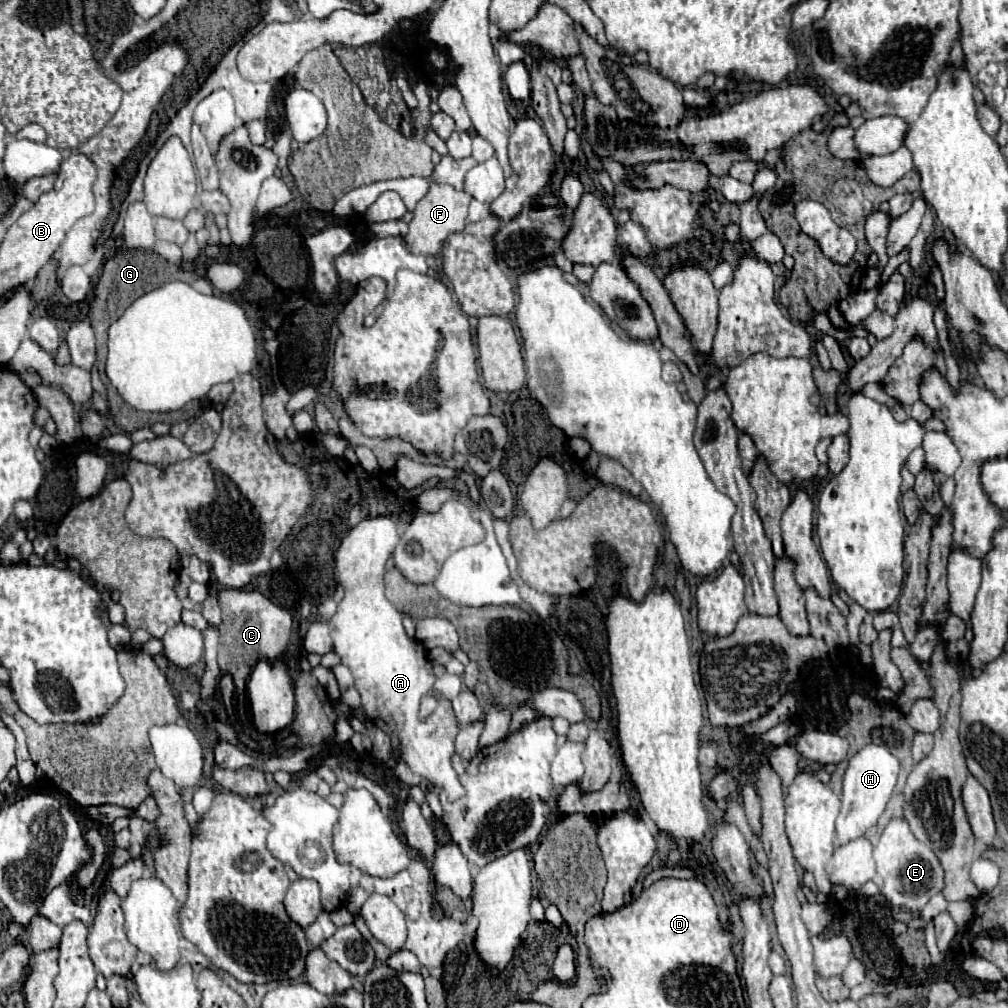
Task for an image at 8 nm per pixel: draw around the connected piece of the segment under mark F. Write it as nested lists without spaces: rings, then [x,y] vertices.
[[[430,185],[426,197],[414,207],[414,219],[410,221],[410,231],[404,237],[406,247],[410,253],[416,255],[438,255],[442,249],[442,241],[464,229],[466,225],[466,217],[468,217],[468,201],[462,201],[462,197],[472,199],[468,193],[464,191],[456,191],[450,185]]]

